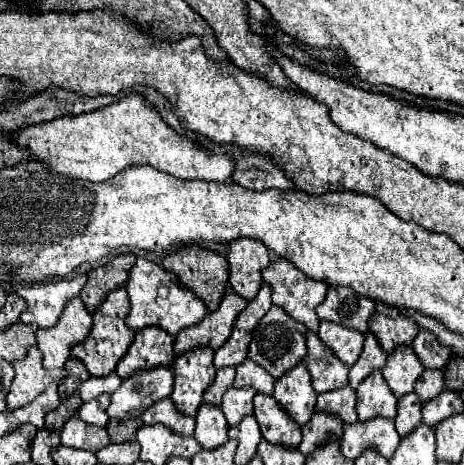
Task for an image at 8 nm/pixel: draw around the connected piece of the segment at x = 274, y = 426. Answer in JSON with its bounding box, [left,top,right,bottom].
[253,394,301,448]

